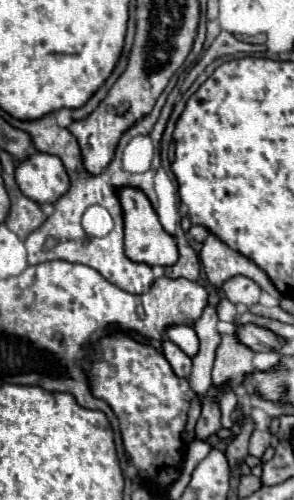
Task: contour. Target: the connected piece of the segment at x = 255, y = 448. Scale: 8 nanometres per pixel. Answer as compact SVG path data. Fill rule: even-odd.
M254 430L252 438L250 438L250 454L252 456L262 456L266 452L266 448L270 446L272 434L270 432L262 432L262 430Z

